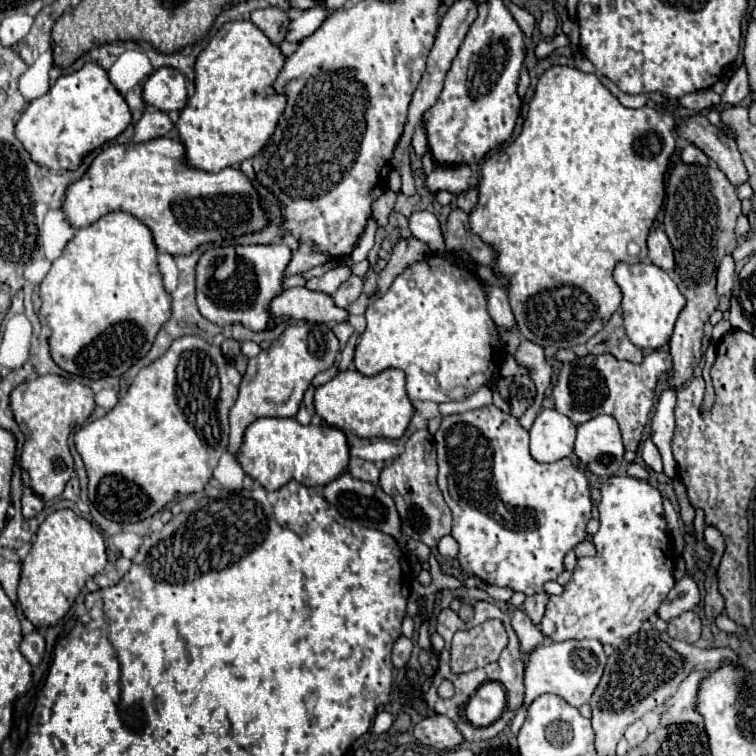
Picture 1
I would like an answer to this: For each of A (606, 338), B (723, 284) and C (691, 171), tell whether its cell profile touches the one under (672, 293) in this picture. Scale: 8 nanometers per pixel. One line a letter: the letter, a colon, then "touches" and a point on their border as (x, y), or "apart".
A: touches (628, 335)
B: apart
C: touches (680, 311)

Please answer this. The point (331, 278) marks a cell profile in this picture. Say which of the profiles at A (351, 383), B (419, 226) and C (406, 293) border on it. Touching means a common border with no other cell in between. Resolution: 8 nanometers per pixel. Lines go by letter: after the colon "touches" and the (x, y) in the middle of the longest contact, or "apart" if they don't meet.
A: apart
B: apart
C: apart

